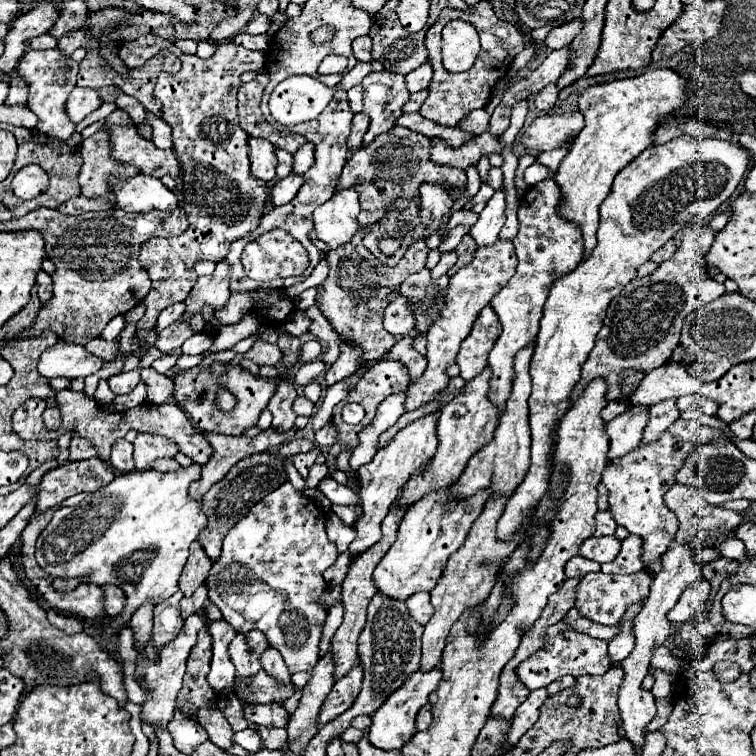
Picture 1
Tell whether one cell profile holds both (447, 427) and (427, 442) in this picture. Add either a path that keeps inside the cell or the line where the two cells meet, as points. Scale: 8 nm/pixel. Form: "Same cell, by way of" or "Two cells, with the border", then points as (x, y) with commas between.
Two cells, with the border (398, 501), (401, 490), (403, 490), (408, 479), (414, 473), (425, 469), (425, 466), (438, 448), (436, 429), (441, 408)

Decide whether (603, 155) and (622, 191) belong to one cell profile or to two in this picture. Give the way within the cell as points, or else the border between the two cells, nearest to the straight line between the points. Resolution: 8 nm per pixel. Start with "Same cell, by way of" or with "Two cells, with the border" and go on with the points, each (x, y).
Two cells, with the border (599, 223), (600, 207), (612, 190), (614, 177), (628, 163), (636, 159), (640, 153), (643, 153), (645, 149)

